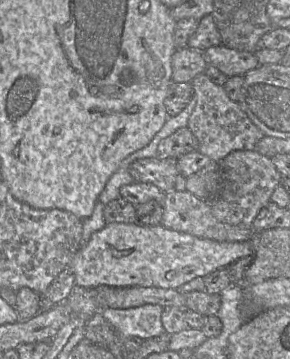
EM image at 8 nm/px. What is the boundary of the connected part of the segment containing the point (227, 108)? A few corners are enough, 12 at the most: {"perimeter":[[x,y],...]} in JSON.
{"perimeter":[[206,73],[192,81],[187,128],[220,162],[265,135]]}

